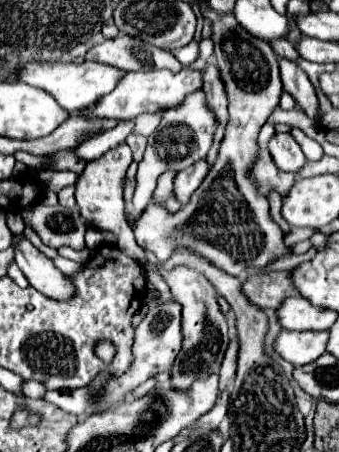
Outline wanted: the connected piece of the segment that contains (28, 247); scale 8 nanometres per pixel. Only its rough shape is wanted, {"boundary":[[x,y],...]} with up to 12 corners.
{"boundary":[[28,239],[16,245],[16,265],[34,289],[68,301],[76,287]]}

